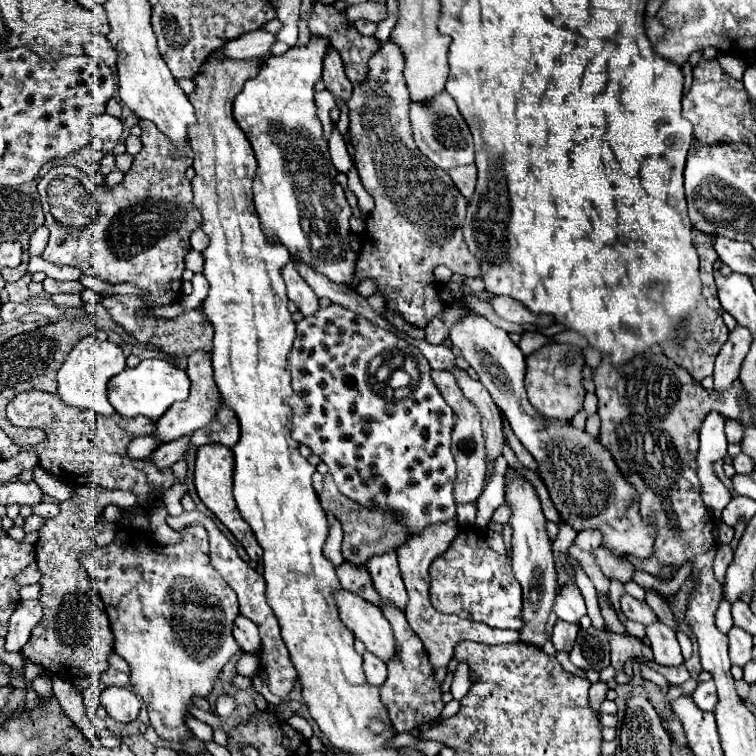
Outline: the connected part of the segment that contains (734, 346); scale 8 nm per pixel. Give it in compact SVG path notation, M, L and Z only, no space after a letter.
M738 327L730 333L728 341L724 343L722 351L716 357L716 369L714 369L714 391L726 391L732 387L732 383L738 379L740 365L750 349L752 335L746 327Z

